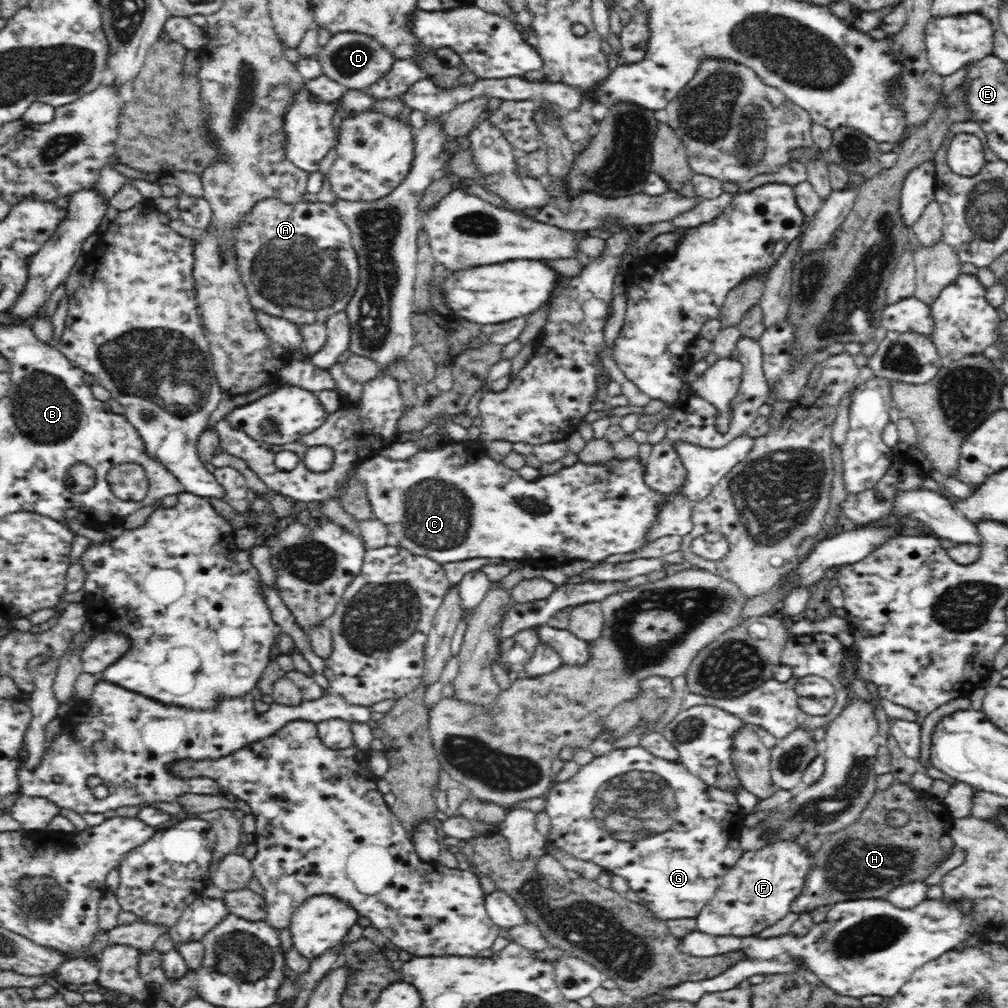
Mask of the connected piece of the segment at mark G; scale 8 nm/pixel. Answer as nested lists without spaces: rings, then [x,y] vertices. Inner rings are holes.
[[[640,745],[627,749],[614,749],[608,754],[594,757],[590,763],[582,765],[578,772],[568,780],[554,783],[546,795],[544,811],[550,818],[550,830],[546,836],[546,849],[549,846],[555,846],[571,854],[574,858],[592,862],[606,871],[611,871],[613,874],[626,878],[629,888],[636,892],[641,904],[645,903],[645,908],[659,919],[667,921],[675,918],[696,918],[697,914],[700,914],[700,911],[710,902],[710,899],[714,898],[716,889],[722,884],[723,874],[726,874],[726,871],[738,862],[745,851],[740,846],[739,834],[741,828],[745,826],[744,820],[747,814],[738,804],[735,794],[726,790],[719,790],[714,786],[708,786],[700,778],[692,778],[692,776],[694,775],[679,760],[676,760],[676,762],[664,760],[654,756]]]

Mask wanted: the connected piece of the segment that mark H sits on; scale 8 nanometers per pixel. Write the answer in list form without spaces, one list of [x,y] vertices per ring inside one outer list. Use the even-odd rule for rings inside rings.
[[[894,779],[888,790],[877,790],[856,821],[821,837],[822,845],[812,854],[813,861],[803,884],[804,890],[789,910],[799,914],[845,899],[884,899],[897,886],[926,879],[946,860],[946,856],[952,854],[952,850],[943,850],[940,843],[951,823],[951,814],[932,794],[916,792],[911,784]],[[890,810],[906,812],[909,822],[903,827],[890,827],[885,821]]]

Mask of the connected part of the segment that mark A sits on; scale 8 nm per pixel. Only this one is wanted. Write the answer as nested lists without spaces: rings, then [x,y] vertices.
[[[278,198],[263,199],[234,232],[238,272],[254,310],[284,318],[298,326],[314,322],[325,324],[330,316],[345,311],[358,286],[360,265],[351,244],[351,231],[334,205],[319,201],[289,204]]]

